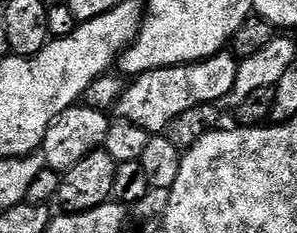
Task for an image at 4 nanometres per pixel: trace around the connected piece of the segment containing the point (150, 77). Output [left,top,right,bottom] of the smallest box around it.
[116,54,238,133]

